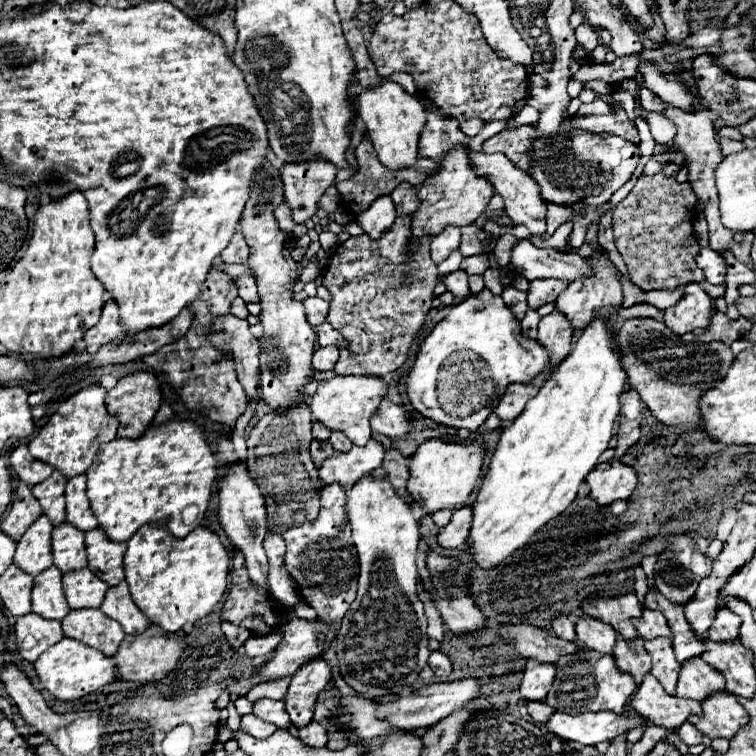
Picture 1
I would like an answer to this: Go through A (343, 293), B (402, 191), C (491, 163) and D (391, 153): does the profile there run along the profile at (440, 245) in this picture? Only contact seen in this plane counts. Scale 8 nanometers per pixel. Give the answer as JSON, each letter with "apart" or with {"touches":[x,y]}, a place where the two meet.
{"A":{"touches":[429,252]},"B":"apart","C":"apart","D":"apart"}

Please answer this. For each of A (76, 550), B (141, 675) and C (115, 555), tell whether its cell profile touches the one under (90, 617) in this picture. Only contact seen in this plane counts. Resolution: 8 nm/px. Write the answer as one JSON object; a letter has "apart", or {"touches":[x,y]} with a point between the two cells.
{"A":"apart","B":{"touches":[119,644]},"C":"apart"}

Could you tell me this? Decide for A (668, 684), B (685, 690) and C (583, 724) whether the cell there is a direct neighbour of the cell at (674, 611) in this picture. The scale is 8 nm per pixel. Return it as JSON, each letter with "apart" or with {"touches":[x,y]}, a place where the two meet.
{"A":{"touches":[674,652]},"B":{"touches":[689,657]},"C":"apart"}

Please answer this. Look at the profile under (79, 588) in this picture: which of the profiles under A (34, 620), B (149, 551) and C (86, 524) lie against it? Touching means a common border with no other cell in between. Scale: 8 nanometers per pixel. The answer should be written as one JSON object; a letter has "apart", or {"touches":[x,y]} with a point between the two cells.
{"A":"apart","B":"apart","C":"apart"}

